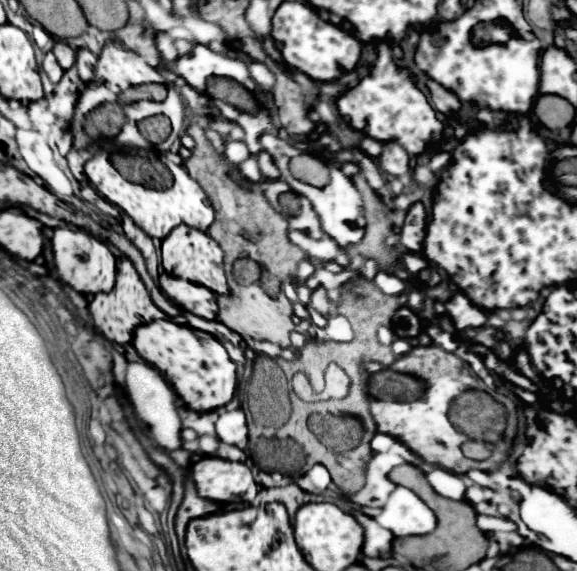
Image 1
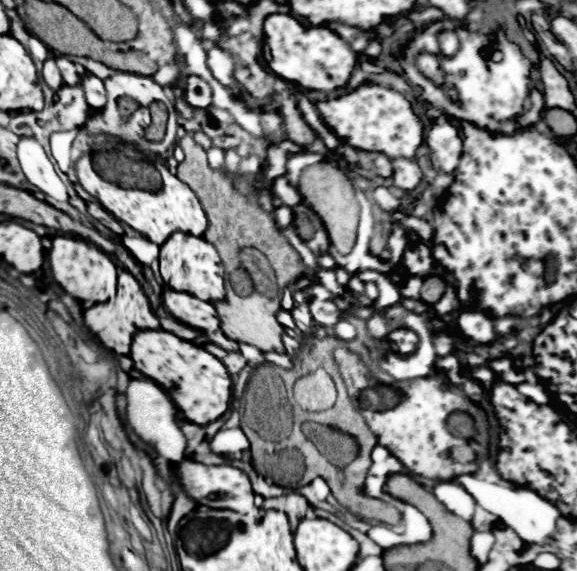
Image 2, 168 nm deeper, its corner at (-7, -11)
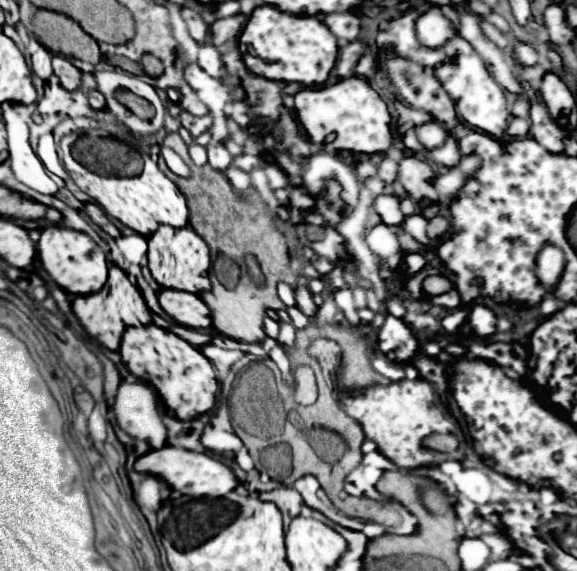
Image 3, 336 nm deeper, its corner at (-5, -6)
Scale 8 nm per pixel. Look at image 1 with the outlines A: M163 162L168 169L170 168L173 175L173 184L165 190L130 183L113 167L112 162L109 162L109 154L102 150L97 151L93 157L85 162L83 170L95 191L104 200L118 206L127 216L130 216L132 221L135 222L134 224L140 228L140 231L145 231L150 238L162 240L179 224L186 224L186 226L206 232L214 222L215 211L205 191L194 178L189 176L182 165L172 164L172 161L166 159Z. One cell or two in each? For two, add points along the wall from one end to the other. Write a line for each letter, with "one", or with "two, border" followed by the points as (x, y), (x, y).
A: one

